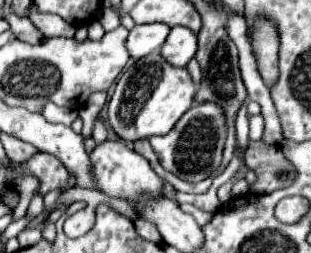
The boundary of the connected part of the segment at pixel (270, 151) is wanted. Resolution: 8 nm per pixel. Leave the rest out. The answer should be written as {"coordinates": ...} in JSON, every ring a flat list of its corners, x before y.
{"coordinates":[[261,140,249,142,249,150,245,152,245,164,257,174,257,182,253,186,253,192,257,194,269,194,269,192,275,192,277,188,285,188,295,178,295,168,283,158,283,152,279,150,279,146,267,146]]}

